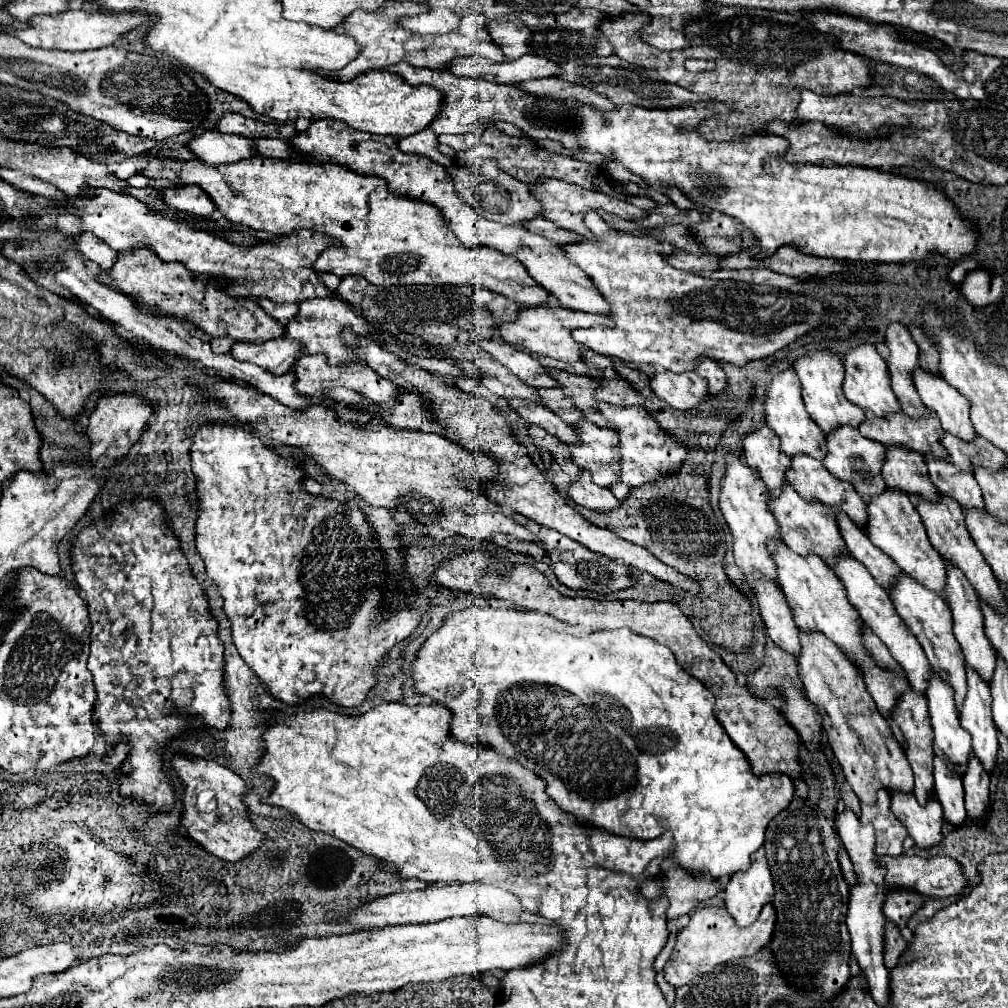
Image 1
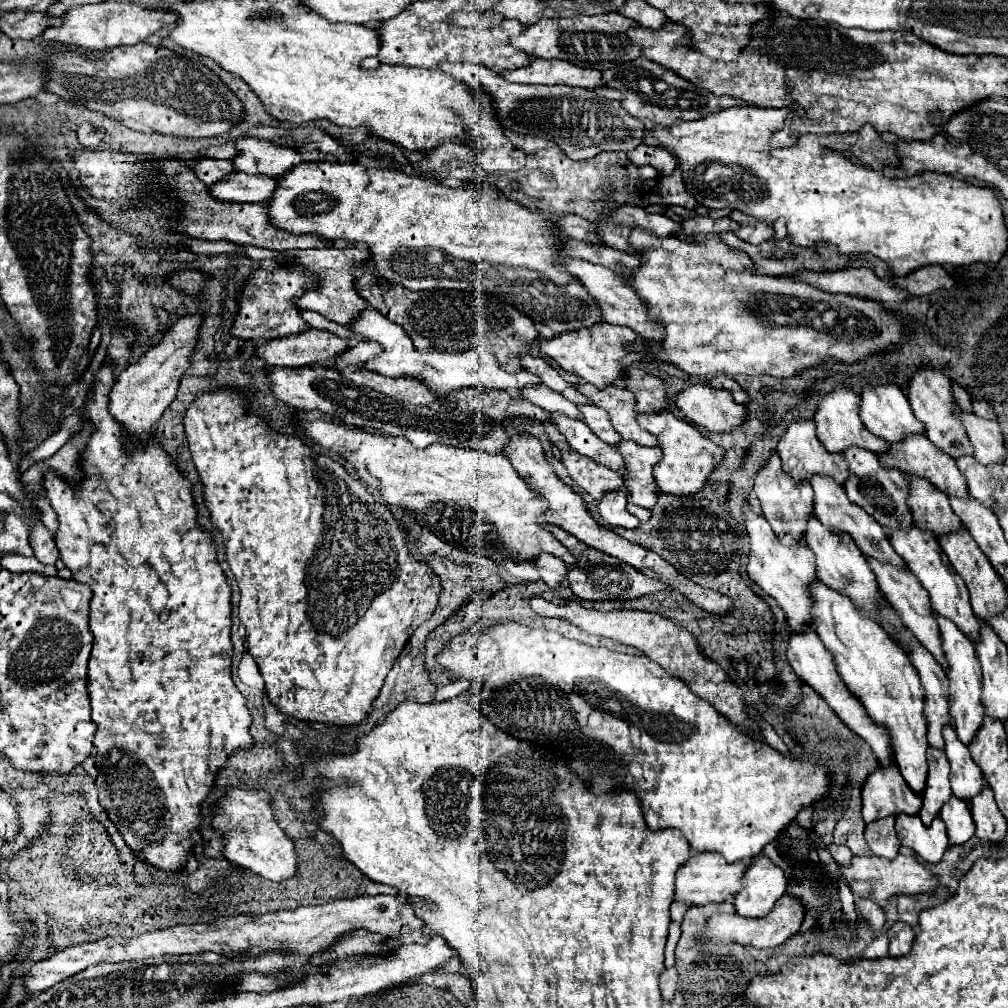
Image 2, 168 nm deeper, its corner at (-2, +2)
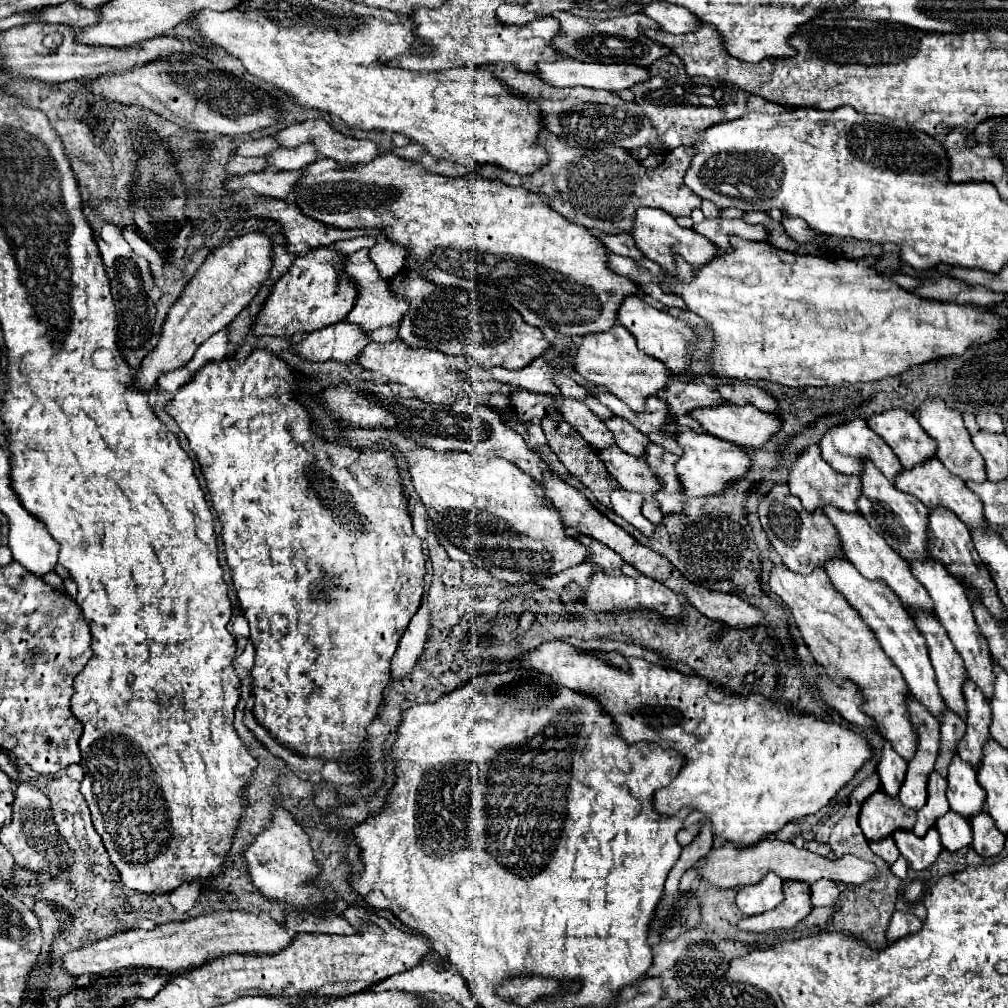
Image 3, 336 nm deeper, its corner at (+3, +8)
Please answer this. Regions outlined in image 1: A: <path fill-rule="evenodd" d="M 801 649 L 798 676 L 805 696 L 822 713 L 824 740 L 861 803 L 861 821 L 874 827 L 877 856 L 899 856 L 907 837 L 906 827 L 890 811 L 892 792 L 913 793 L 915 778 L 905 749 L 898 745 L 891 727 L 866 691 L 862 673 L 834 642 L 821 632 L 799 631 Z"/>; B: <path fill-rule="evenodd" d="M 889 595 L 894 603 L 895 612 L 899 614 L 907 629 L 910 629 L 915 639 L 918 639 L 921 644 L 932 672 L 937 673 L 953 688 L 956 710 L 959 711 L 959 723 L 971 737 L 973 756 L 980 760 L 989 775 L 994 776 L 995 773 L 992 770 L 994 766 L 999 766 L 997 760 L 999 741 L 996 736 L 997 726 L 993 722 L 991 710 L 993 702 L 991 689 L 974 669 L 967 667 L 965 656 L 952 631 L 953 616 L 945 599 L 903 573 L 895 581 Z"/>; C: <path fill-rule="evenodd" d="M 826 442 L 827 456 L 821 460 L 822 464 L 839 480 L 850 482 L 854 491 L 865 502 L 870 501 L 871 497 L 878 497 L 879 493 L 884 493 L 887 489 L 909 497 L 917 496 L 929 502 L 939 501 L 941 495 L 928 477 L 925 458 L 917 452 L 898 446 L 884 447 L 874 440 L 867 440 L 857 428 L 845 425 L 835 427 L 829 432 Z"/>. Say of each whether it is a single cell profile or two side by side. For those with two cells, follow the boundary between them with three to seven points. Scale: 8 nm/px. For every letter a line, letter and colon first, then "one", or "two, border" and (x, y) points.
A: two, border (889, 793), (884, 788), (880, 788), (876, 793), (876, 802), (874, 804), (861, 804)
B: two, border (966, 666), (966, 692), (959, 710)
C: two, border (887, 447), (880, 472), (887, 488)

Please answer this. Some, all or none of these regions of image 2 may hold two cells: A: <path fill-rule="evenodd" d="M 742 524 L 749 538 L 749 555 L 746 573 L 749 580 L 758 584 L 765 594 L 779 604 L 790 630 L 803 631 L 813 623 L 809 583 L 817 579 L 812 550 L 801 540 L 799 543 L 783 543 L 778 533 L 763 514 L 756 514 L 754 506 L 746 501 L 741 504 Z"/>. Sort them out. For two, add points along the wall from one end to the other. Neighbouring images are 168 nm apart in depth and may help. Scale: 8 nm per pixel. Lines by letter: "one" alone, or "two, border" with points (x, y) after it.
A: one

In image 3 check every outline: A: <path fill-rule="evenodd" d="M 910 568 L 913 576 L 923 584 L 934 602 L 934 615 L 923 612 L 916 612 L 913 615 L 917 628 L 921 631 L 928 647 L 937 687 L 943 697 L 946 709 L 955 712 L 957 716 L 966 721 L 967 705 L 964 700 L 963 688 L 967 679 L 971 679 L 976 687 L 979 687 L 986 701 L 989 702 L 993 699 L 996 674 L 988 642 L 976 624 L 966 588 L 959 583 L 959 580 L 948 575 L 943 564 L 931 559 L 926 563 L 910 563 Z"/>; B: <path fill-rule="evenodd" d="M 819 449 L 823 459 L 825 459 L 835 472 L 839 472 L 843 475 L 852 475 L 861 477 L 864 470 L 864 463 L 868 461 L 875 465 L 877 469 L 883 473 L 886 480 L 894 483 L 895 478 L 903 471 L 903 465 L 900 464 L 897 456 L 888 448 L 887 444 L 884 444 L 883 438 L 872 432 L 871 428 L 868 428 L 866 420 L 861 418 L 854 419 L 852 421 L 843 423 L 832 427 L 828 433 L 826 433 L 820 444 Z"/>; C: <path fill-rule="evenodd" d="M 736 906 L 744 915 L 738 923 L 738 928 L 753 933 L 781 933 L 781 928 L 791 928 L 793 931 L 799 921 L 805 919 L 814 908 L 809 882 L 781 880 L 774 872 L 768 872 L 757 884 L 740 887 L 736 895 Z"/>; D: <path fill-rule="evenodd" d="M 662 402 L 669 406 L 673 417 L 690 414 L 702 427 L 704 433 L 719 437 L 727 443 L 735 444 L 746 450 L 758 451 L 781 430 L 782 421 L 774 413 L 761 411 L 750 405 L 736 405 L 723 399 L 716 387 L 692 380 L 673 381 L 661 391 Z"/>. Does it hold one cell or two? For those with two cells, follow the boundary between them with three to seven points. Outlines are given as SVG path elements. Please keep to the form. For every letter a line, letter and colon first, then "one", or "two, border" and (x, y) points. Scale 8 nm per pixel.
A: two, border (934, 615), (946, 632), (954, 650), (962, 660), (968, 678)
B: one
C: two, border (784, 880), (783, 899), (777, 905), (762, 913), (744, 917)
D: two, border (728, 403), (719, 404), (714, 407), (699, 407), (689, 413)

